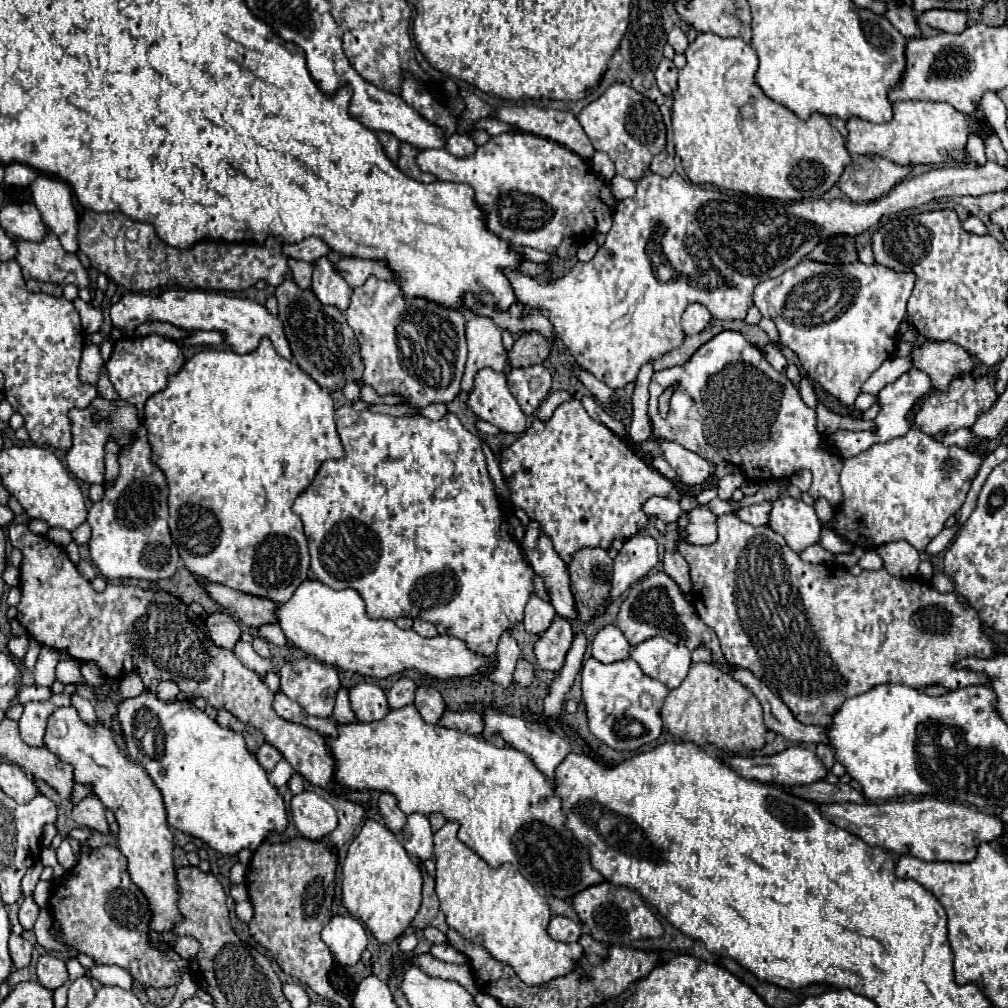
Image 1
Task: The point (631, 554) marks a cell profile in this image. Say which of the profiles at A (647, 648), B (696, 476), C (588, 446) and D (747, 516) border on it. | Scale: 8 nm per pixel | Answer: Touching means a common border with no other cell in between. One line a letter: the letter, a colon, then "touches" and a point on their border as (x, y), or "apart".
A: apart
B: apart
C: touches (630, 536)
D: apart

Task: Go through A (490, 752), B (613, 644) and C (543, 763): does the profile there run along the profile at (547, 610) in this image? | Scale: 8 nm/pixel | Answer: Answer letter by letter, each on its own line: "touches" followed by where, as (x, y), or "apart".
A: apart
B: apart
C: apart

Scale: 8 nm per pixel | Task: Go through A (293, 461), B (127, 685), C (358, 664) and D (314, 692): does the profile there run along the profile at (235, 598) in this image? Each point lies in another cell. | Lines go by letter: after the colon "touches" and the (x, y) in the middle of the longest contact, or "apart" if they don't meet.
A: touches (237, 589)
B: apart
C: touches (274, 614)
D: apart

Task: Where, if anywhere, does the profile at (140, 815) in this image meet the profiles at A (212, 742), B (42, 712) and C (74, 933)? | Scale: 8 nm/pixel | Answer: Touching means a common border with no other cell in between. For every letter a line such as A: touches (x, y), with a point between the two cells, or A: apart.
A: touches (155, 786)
B: touches (48, 718)
C: touches (145, 900)

